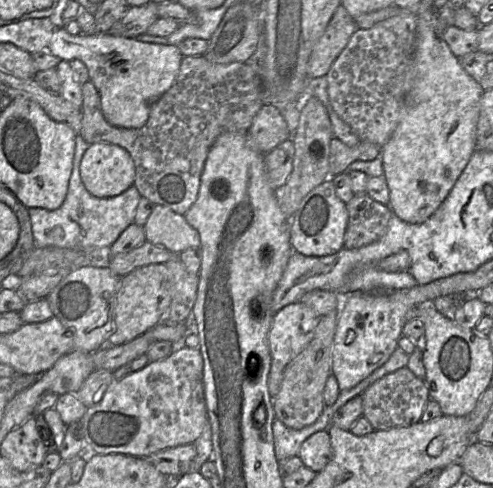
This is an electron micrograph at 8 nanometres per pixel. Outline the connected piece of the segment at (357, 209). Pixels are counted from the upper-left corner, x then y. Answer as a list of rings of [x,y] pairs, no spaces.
[[[366,193],[355,194],[346,203],[348,225],[344,247],[358,249],[379,240],[386,232],[393,214],[389,204],[382,204]]]

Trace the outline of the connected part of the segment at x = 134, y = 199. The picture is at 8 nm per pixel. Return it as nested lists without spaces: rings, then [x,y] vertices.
[[[77,134],[72,171],[63,204],[53,211],[36,207],[28,208],[35,247],[108,250],[121,233],[134,222],[141,198],[134,184],[119,195],[104,198],[93,196],[85,188],[80,176],[80,163],[88,145],[82,136]]]

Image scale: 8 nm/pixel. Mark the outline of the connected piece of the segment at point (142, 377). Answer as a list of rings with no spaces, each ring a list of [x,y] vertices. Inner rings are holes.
[[[178,344],[166,358],[150,362],[144,368],[114,379],[102,400],[88,407],[80,420],[88,453],[102,455],[124,454],[147,457],[160,450],[193,444],[201,435],[208,420],[203,384],[204,361],[200,348]]]

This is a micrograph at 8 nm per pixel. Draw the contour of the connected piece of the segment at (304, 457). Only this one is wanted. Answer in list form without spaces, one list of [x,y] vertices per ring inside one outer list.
[[[319,430],[300,446],[298,457],[304,466],[314,472],[321,471],[332,457],[330,436],[327,430]]]

